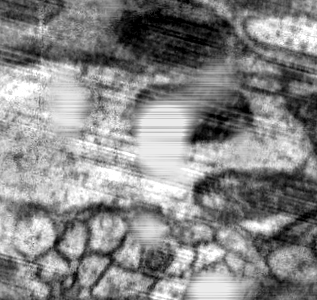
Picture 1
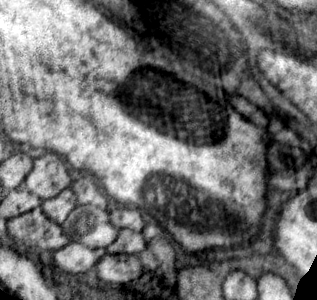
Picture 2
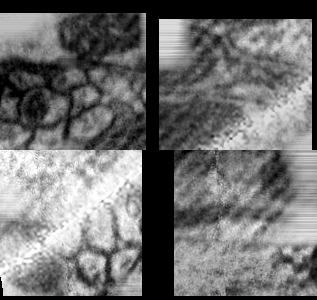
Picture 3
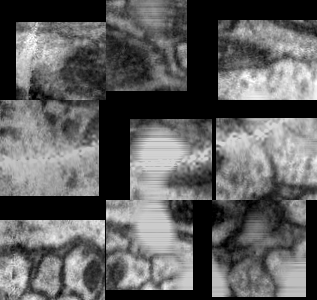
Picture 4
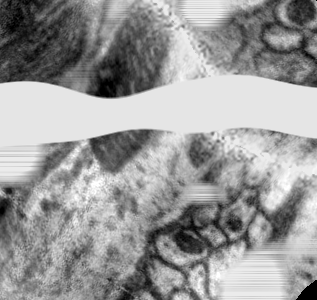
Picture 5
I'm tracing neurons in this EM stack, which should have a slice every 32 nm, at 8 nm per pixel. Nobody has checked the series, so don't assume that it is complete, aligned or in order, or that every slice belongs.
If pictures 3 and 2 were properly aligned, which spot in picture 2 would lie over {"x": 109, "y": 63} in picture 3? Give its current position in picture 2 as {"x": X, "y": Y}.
{"x": 168, "y": 226}

